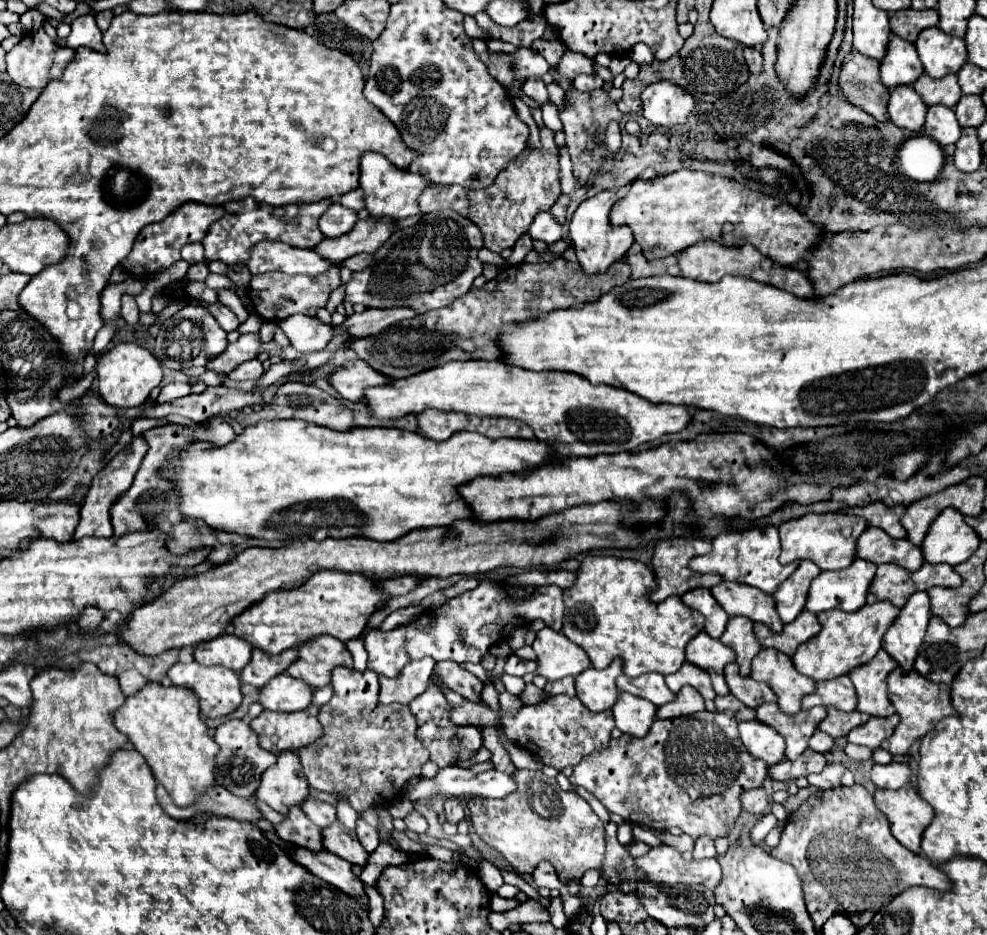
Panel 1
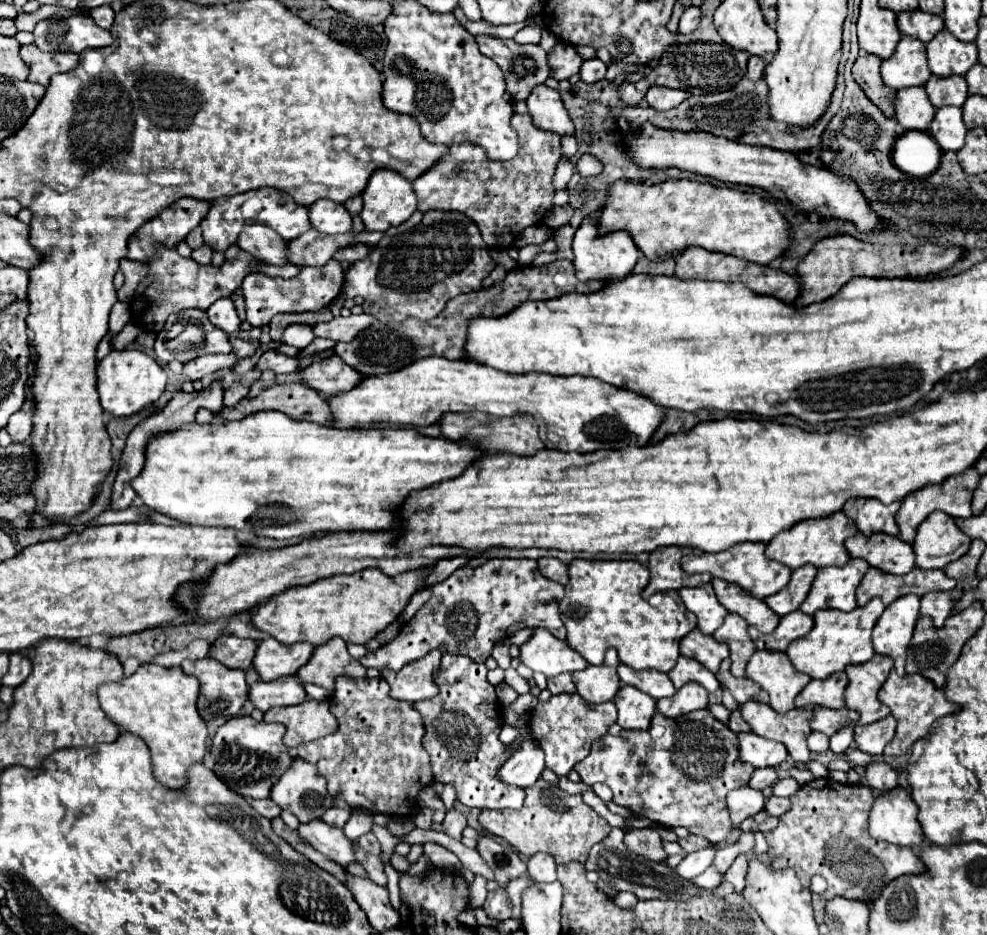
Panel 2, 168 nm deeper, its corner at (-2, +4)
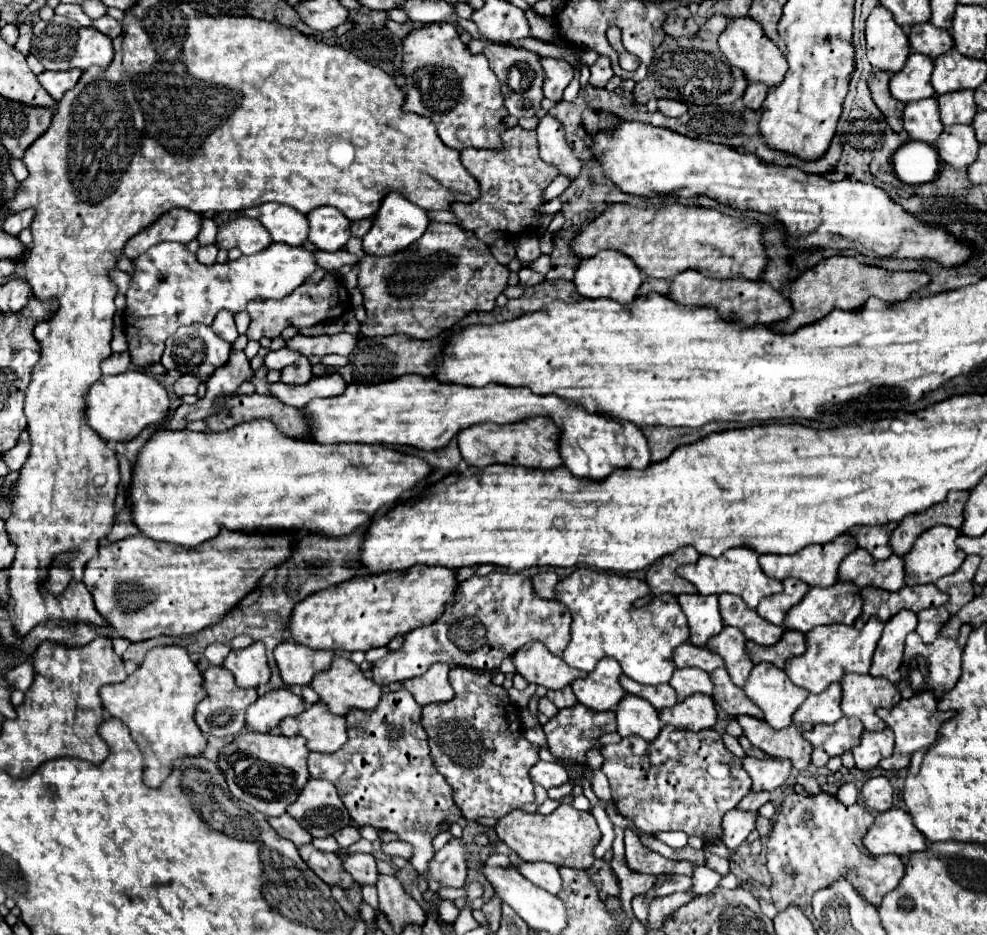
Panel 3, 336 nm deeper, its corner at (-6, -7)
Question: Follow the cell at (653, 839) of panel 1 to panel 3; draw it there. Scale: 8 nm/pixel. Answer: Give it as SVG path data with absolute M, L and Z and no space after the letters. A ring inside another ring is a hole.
M699 864L693 866L693 888L691 890L695 892L695 896L713 892L715 886L719 886L719 882L721 882L721 874L717 874L715 870L707 866L699 866Z

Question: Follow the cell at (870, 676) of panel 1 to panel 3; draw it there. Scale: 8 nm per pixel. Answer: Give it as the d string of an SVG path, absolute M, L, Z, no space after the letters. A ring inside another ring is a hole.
M847 674L841 686L843 686L841 710L845 716L859 718L865 730L871 732L881 732L883 728L887 728L887 724L875 712L879 706L891 708L901 700L899 686L895 682L871 674L867 676Z

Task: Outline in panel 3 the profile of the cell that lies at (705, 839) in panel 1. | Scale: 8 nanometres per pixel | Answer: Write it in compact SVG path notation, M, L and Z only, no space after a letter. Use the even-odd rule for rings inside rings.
M675 874L675 876L669 876L669 878L665 880L665 884L655 890L655 896L667 896L667 894L673 894L673 892L689 890L691 884L693 884L693 878L691 878L691 876Z

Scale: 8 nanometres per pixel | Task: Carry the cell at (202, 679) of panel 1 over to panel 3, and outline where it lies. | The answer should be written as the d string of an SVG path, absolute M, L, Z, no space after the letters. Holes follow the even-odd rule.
M209 666L203 672L203 688L207 692L205 700L197 704L195 712L195 722L201 728L203 734L211 736L237 736L245 728L245 710L257 700L257 690L255 688L239 688L223 666Z

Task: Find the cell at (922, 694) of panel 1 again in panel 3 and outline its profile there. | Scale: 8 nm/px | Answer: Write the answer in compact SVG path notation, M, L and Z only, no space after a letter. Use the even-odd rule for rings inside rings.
M921 692L919 696L901 700L899 704L895 704L895 708L879 708L877 714L895 732L895 752L891 754L891 758L881 760L881 768L887 768L887 770L907 768L913 752L917 752L921 748L929 748L937 740L937 734L939 734L939 728L943 726L943 722L947 722L947 718L953 716L951 712L941 712L937 708L937 700L935 700L933 692Z

